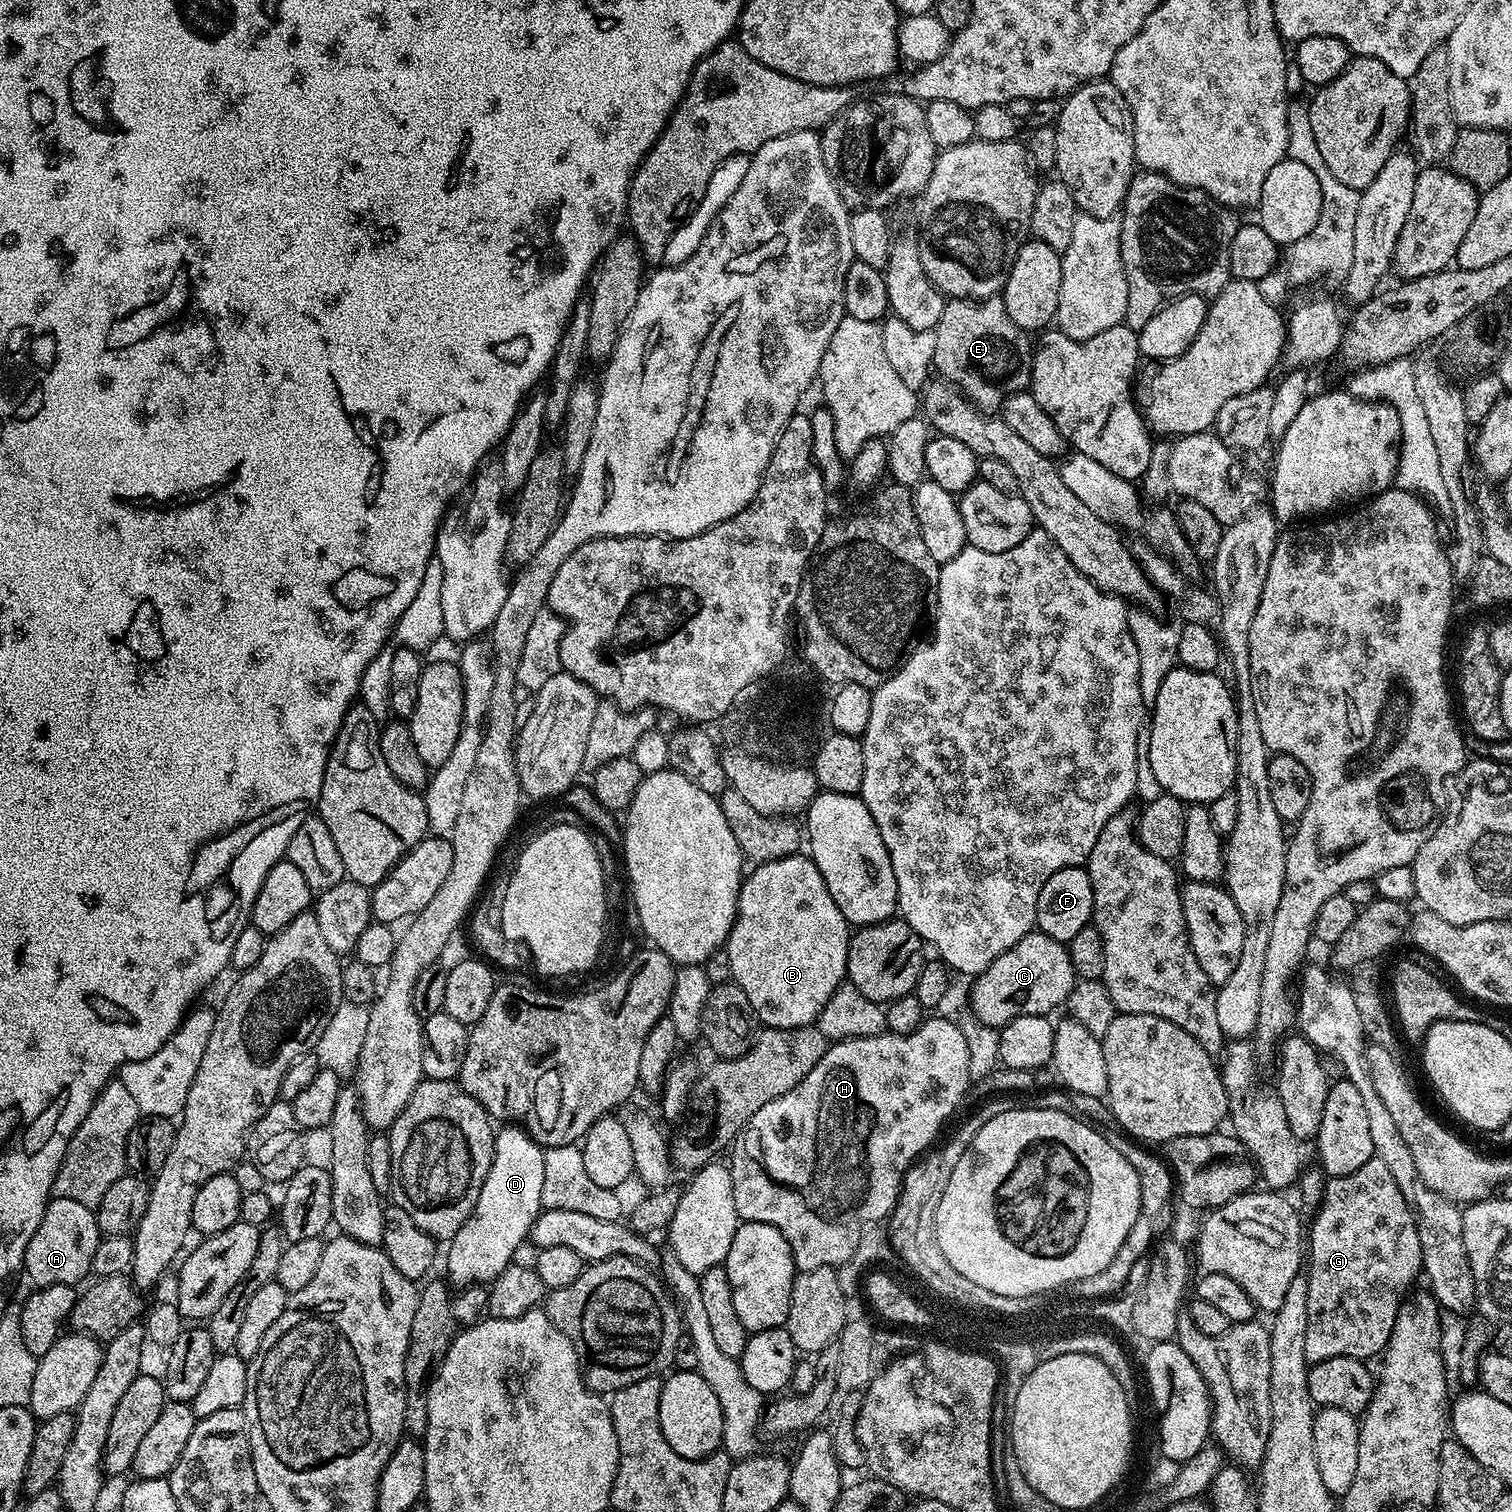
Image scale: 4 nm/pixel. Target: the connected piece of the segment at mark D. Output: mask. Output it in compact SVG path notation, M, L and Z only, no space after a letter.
M504 1126L504 1129L499 1129L496 1132L496 1141L494 1142L494 1154L492 1155L492 1165L486 1174L486 1182L482 1182L482 1194L478 1194L478 1202L474 1206L474 1210L470 1214L470 1218L466 1218L466 1222L462 1222L462 1230L458 1230L458 1234L454 1234L452 1240L447 1241L446 1248L448 1248L448 1276L447 1279L456 1286L467 1286L469 1284L483 1284L485 1286L491 1285L492 1281L498 1278L498 1274L502 1274L502 1270L506 1270L509 1264L517 1259L516 1251L523 1246L524 1240L529 1239L532 1223L539 1218L542 1205L540 1199L542 1198L542 1177L546 1175L546 1166L544 1165L544 1149L540 1145L535 1144L531 1138L528 1137L527 1132L519 1126Z

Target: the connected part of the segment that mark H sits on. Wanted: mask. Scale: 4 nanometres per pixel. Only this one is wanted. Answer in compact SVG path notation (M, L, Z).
M936 1016L925 1019L923 1024L905 1036L899 1036L893 1032L885 1031L879 1036L870 1038L854 1038L853 1040L835 1041L827 1050L824 1057L782 1098L774 1102L766 1102L754 1118L750 1118L747 1128L742 1133L742 1138L735 1141L731 1149L732 1160L732 1189L734 1190L734 1210L740 1215L741 1221L762 1222L774 1226L786 1238L786 1242L792 1251L792 1257L797 1269L818 1270L819 1268L836 1268L847 1262L854 1254L854 1250L860 1244L860 1237L869 1231L871 1224L887 1221L892 1215L892 1207L900 1197L900 1184L904 1181L904 1174L911 1164L921 1154L927 1153L933 1147L936 1135L940 1127L948 1120L948 1115L964 1100L964 1095L970 1092L970 1054L966 1050L966 1038L962 1038L962 1030L955 1019L943 1020Z

